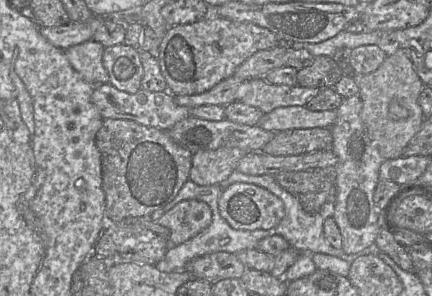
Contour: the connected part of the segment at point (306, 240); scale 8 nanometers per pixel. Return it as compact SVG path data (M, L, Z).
M236 169L231 173L231 175L224 182L221 183L221 185L223 187L227 187L236 182L251 183L259 187L263 187L283 201L284 206L285 206L285 214L282 220L274 228L267 229L267 230L260 229L261 232L263 231L268 232L268 236L272 236L272 235L282 236L289 242L291 247L301 252L301 254L309 254L309 255L313 255L316 253L327 254L327 255L331 255L331 256L335 256L335 257L348 260L350 264L353 261L353 257L356 257L356 256L349 256L345 254L343 250L335 248L328 242L328 240L326 239L324 235L324 230L323 230L325 212L324 213L309 213L305 211L300 203L299 197L290 193L289 191L284 189L282 186L280 186L275 180L274 176L272 175L247 175L247 174L239 172Z

